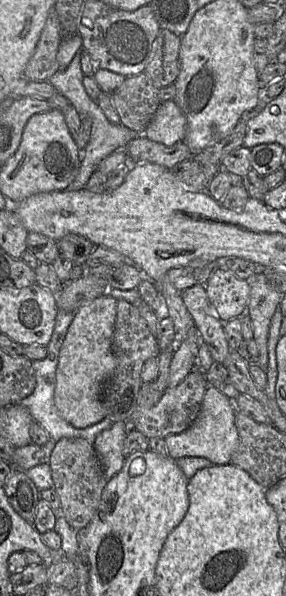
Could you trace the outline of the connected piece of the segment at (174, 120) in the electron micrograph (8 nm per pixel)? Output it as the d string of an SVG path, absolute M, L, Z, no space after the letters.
M175 100L161 102L143 136L166 146L184 141L187 120Z

